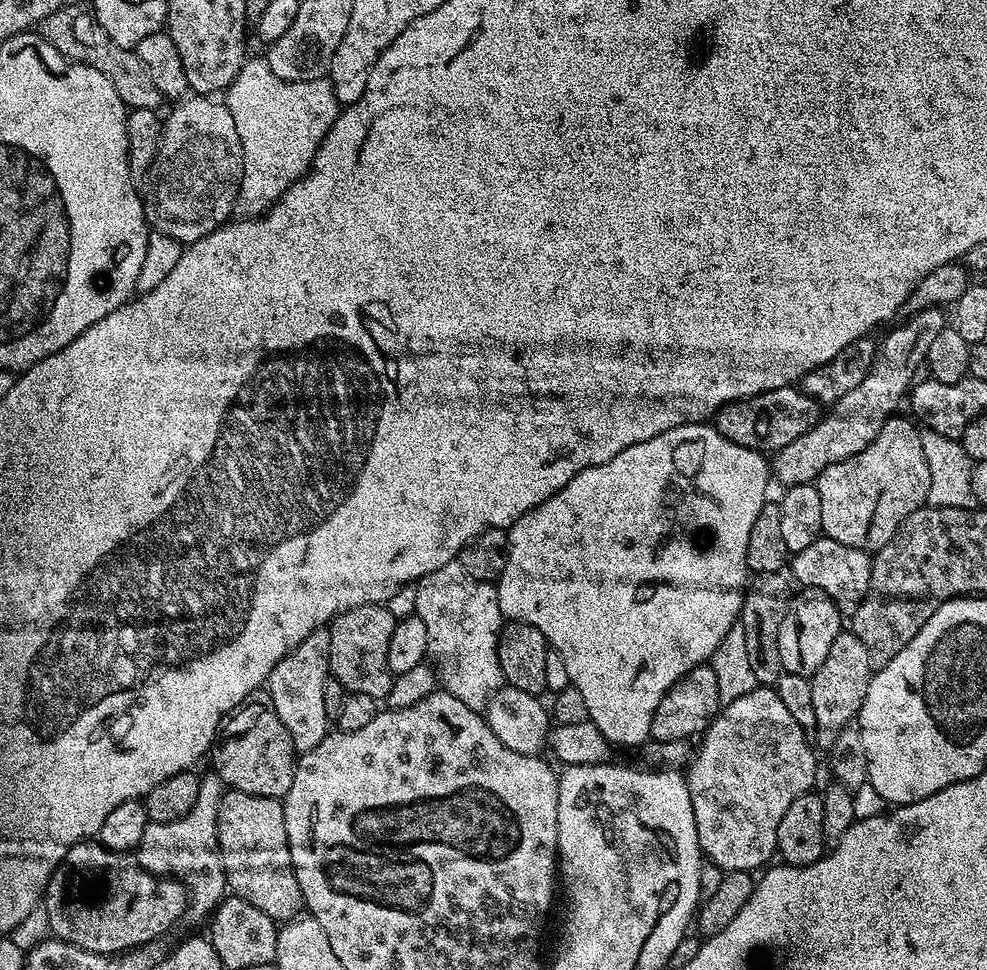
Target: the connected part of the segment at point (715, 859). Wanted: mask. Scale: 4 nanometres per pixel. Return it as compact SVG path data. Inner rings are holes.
M757 686L737 701L723 705L712 724L703 732L703 740L704 745L697 752L695 749L686 768L690 806L694 806L694 822L698 826L703 859L707 863L716 864L725 873L755 873L755 868L763 869L769 863L767 860L777 855L778 826L782 823L782 814L790 810L790 802L813 791L812 783L816 780L813 745L802 726L794 722L790 710L786 710L782 698L778 698L772 686Z

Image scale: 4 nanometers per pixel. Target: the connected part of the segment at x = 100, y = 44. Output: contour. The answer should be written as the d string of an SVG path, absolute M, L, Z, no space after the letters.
M78 2L74 6L54 10L54 14L40 21L38 34L43 40L50 42L50 46L54 46L54 50L58 50L58 54L62 54L67 60L90 66L98 70L98 74L106 74L106 78L114 82L118 98L122 98L125 108L157 110L161 107L160 103L165 103L166 98L160 93L158 86L154 86L146 66L142 66L142 58L138 58L133 49L118 46L118 42L114 42L114 38L110 38L110 34L102 30L91 7L84 5L83 8L83 3Z

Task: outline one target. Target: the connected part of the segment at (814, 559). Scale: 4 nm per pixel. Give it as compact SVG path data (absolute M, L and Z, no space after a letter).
M821 535L820 539L810 542L806 550L795 553L790 560L790 576L801 589L817 588L822 590L838 606L841 614L851 614L866 598L872 573L872 556L854 546L842 546L829 536Z

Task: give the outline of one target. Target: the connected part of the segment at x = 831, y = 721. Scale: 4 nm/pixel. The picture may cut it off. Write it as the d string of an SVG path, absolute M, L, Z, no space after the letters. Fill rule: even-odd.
M842 630L830 645L822 666L818 666L818 670L810 677L814 690L814 740L817 740L817 745L821 744L821 749L831 748L834 738L838 738L838 734L842 734L842 730L859 717L873 671L870 650L862 646L862 638L858 638L850 630Z

